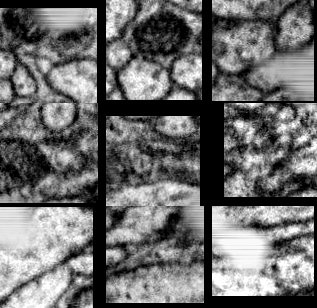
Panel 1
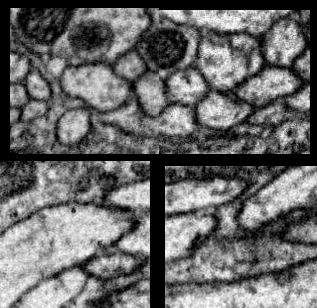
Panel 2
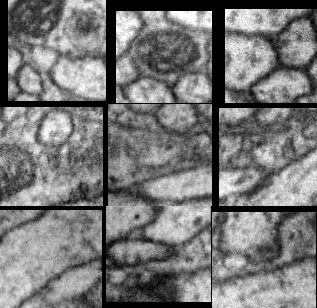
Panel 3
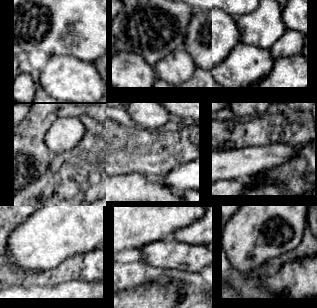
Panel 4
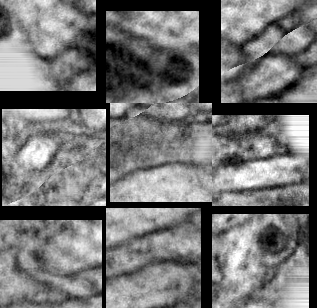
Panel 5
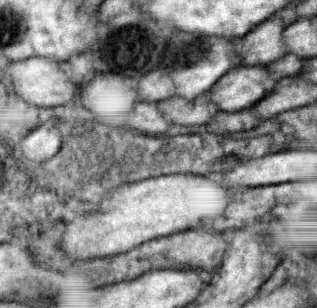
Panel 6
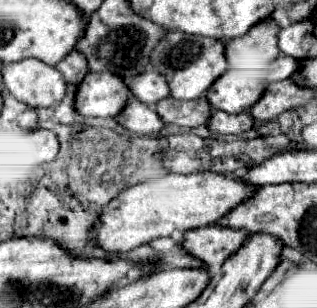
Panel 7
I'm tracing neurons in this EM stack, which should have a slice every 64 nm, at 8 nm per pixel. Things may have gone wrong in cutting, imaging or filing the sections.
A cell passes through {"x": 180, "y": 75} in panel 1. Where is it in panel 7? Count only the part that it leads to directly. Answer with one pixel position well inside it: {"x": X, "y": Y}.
{"x": 150, "y": 87}

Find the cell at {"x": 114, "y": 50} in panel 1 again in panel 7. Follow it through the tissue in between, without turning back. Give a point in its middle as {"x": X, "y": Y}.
{"x": 73, "y": 67}

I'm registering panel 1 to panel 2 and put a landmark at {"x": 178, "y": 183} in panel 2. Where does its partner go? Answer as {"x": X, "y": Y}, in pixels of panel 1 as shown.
{"x": 160, "y": 185}

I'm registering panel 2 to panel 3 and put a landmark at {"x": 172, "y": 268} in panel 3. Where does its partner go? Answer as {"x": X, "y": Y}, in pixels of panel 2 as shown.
{"x": 179, "y": 285}

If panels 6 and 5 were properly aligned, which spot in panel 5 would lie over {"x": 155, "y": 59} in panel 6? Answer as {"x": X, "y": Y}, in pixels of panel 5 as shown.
{"x": 130, "y": 79}

